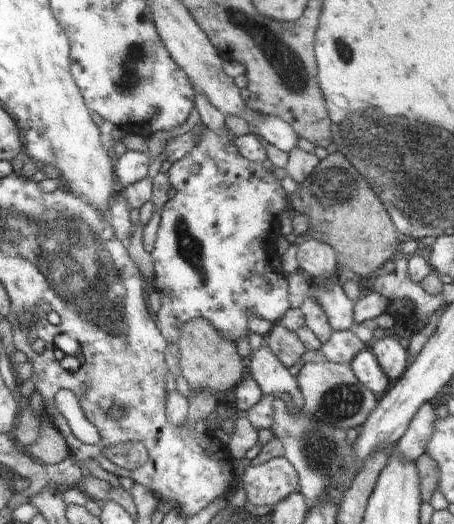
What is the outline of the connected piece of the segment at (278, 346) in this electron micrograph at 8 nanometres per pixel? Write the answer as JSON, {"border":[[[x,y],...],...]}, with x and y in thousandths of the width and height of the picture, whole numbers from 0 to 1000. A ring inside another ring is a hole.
{"border":[[[606,618],[588,637],[593,668],[604,674],[632,702],[663,693],[663,679],[676,670],[659,643],[634,632],[623,620]]]}

